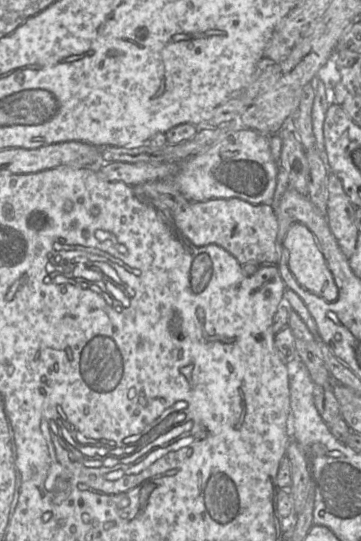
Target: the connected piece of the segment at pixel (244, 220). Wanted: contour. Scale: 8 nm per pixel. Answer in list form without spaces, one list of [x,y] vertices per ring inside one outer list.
[[[239,198],[189,202],[172,211],[172,219],[180,234],[191,244],[216,244],[233,255],[241,265],[277,265],[281,259],[277,240],[279,225],[270,204],[251,204]]]

